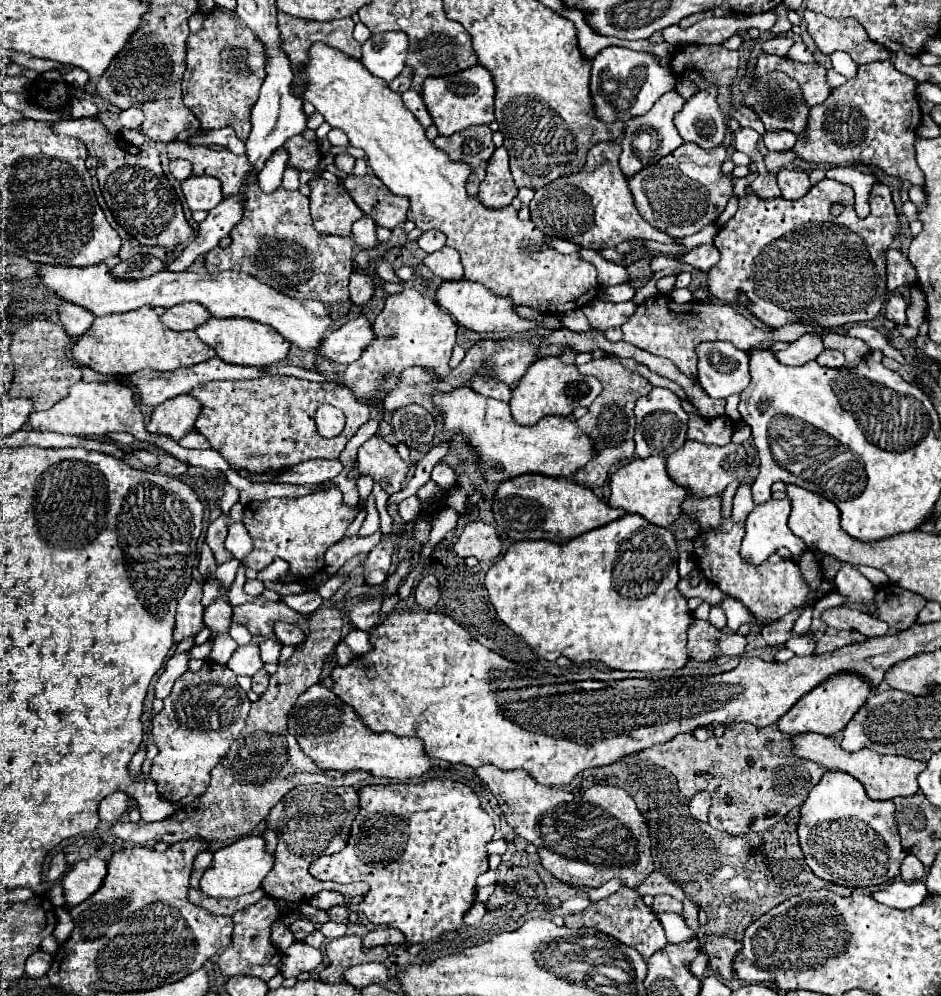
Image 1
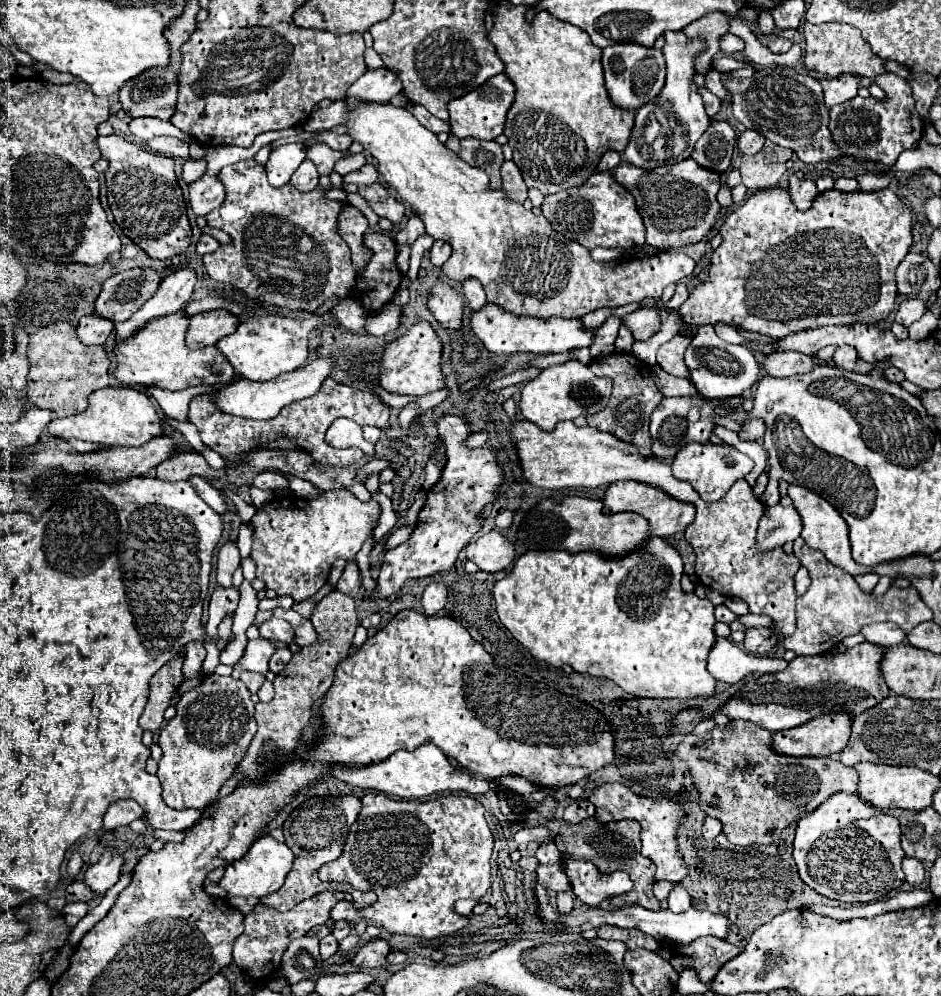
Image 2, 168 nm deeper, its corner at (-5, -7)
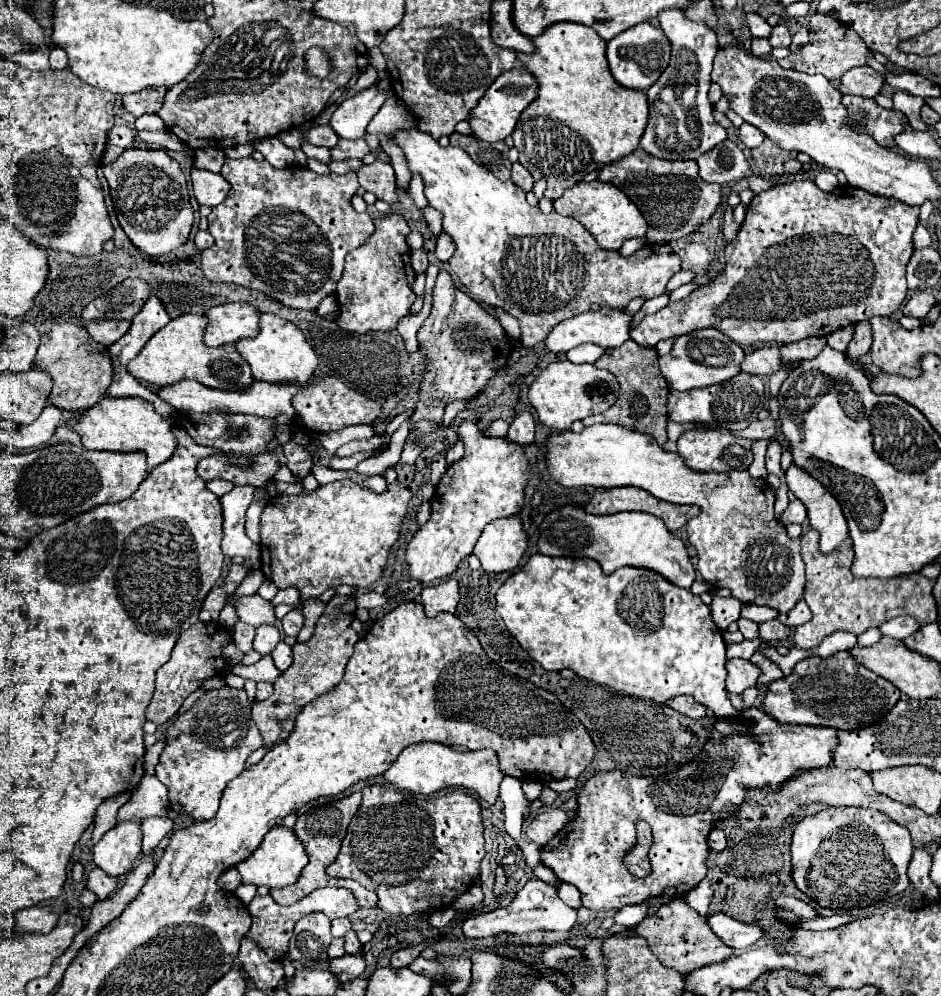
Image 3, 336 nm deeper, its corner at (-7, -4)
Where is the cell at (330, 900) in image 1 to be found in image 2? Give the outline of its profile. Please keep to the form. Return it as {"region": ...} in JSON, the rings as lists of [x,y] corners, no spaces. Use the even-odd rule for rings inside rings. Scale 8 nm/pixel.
{"region":[[[369,792],[361,798],[363,808],[349,830],[343,854],[327,862],[319,868],[321,880],[331,882],[349,882],[353,888],[361,892],[375,892],[377,902],[363,910],[347,902],[339,902],[333,908],[333,920],[347,920],[351,924],[359,920],[369,920],[371,924],[383,926],[391,934],[411,934],[421,938],[435,938],[441,934],[453,934],[467,924],[465,916],[453,912],[453,904],[459,898],[473,898],[479,900],[491,886],[491,850],[493,850],[493,836],[485,822],[485,808],[479,800],[471,796],[439,796],[435,800],[393,800],[385,794]]]}

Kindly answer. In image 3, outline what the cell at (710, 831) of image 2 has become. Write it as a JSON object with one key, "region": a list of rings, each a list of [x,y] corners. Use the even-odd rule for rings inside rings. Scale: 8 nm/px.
{"region":[[[715,827],[711,833],[709,833],[709,847],[713,849],[713,851],[721,851],[721,849],[725,849],[725,845],[727,845],[727,841],[725,841],[725,833],[719,829],[719,827]]]}

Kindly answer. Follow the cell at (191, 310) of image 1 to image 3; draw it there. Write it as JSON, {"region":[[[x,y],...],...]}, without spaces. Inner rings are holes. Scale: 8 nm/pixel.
{"region":[[[225,303],[215,305],[207,313],[207,327],[203,341],[209,347],[233,343],[241,337],[253,337],[259,329],[259,311],[249,303]]]}

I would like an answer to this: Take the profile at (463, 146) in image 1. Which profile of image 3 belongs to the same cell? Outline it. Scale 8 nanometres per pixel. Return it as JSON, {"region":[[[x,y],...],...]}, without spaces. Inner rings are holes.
{"region":[[[451,133],[449,139],[451,139],[451,145],[457,145],[463,151],[467,151],[469,157],[473,157],[473,161],[491,169],[499,181],[509,181],[511,161],[507,159],[509,147],[505,145],[505,141],[487,143],[473,135],[463,135],[463,133]]]}

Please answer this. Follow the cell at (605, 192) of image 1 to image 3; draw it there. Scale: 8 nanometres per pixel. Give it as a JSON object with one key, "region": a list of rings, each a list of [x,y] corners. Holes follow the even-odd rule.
{"region":[[[591,181],[591,183],[577,183],[569,187],[563,197],[553,201],[553,209],[561,215],[577,219],[603,249],[619,249],[625,239],[631,237],[645,237],[647,233],[647,221],[639,213],[639,209],[621,193],[615,185],[603,183],[603,181]]]}

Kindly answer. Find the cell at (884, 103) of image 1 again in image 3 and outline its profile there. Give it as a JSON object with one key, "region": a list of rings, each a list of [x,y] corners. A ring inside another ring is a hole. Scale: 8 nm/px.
{"region":[[[845,95],[843,105],[847,109],[847,123],[851,129],[865,133],[887,149],[897,149],[895,137],[909,125],[907,117],[895,109],[883,109],[873,99]]]}

